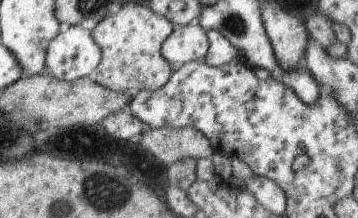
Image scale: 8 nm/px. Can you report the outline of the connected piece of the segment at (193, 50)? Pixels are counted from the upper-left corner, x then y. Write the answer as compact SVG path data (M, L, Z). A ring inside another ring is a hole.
M187 24L165 37L160 45L160 54L174 72L189 61L202 60L207 48L208 41L203 27Z

